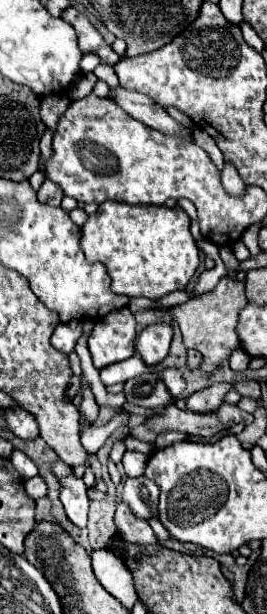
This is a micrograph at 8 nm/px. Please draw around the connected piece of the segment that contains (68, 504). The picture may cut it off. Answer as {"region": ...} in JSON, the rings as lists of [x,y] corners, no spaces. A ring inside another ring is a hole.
{"region":[[[57,459],[51,465],[53,475],[59,479],[61,483],[61,491],[59,491],[59,499],[65,507],[65,513],[69,517],[71,523],[75,523],[77,527],[85,527],[87,525],[87,507],[89,507],[89,497],[87,497],[87,487],[83,483],[81,477],[77,477],[73,473],[73,469]]]}

